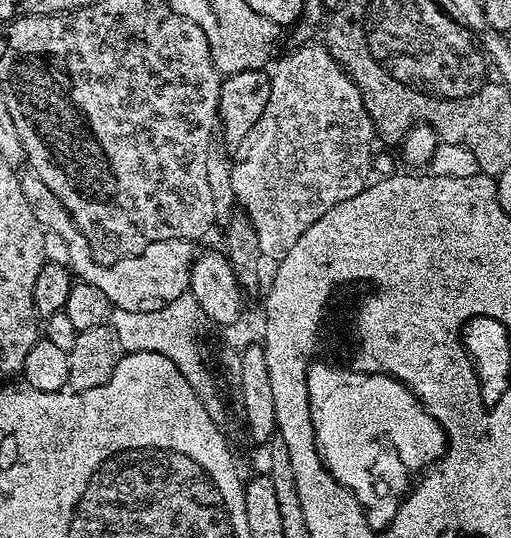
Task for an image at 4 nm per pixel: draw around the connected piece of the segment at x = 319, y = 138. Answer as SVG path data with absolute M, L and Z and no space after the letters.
M324 43L305 44L275 64L269 76L271 94L267 98L267 106L263 106L259 122L255 122L255 126L247 130L243 142L236 145L234 152L237 153L233 160L231 156L229 164L236 207L249 217L262 254L284 254L301 237L303 230L327 214L331 206L347 202L347 198L355 198L355 194L367 187L371 180L371 161L365 157L365 151L375 140L373 120L363 106L355 82L335 62Z

